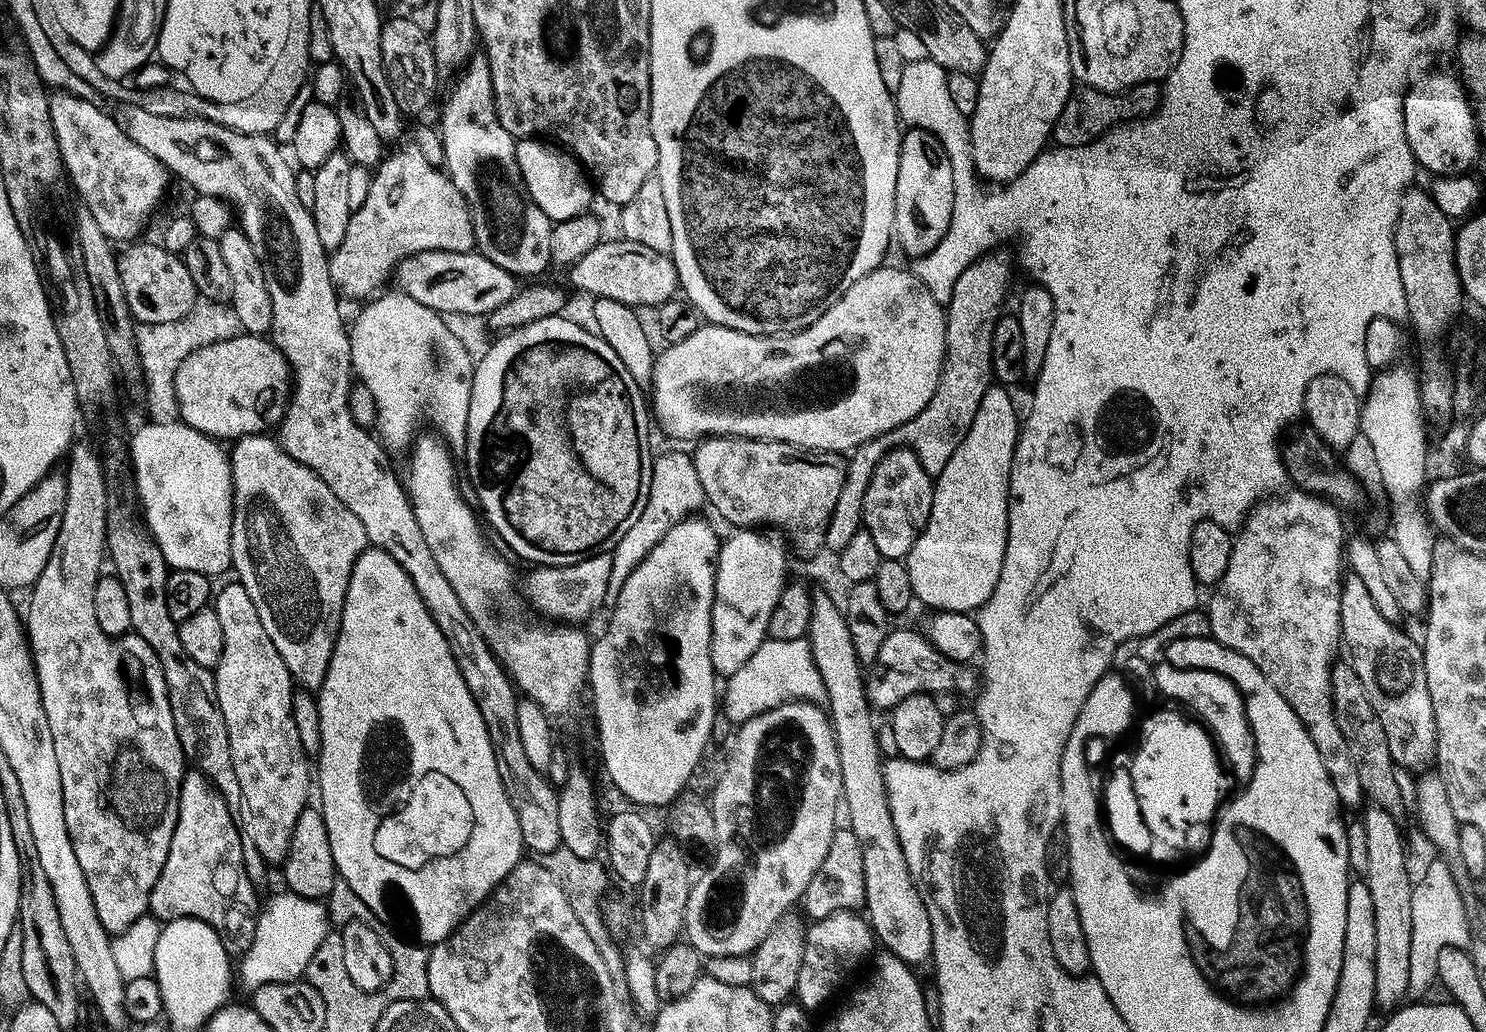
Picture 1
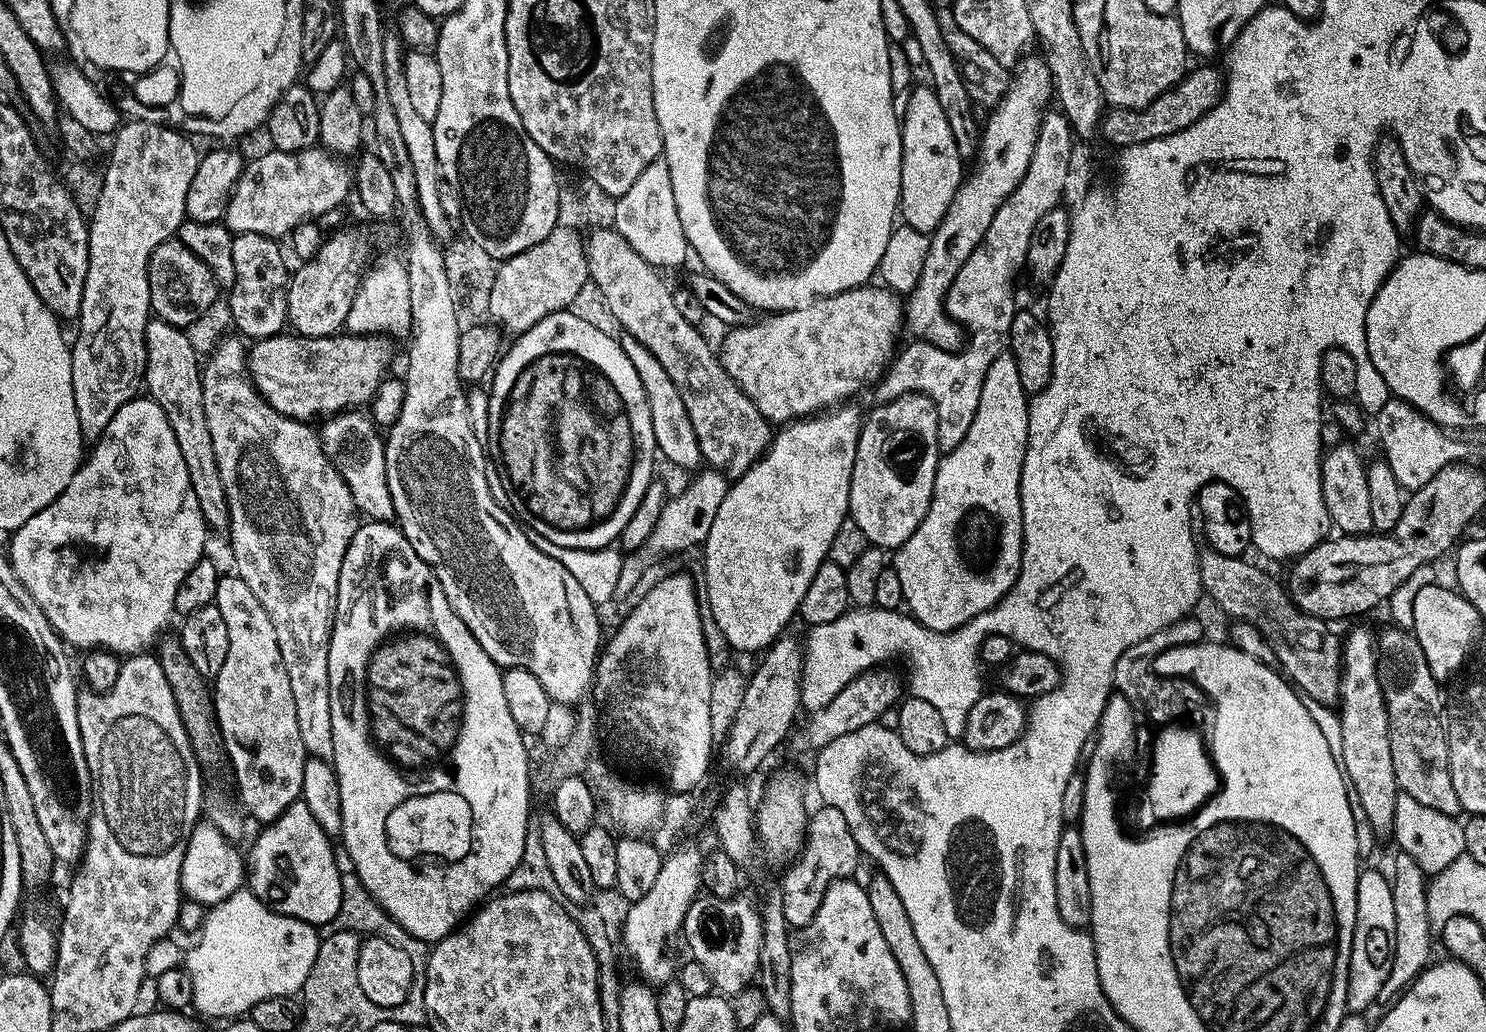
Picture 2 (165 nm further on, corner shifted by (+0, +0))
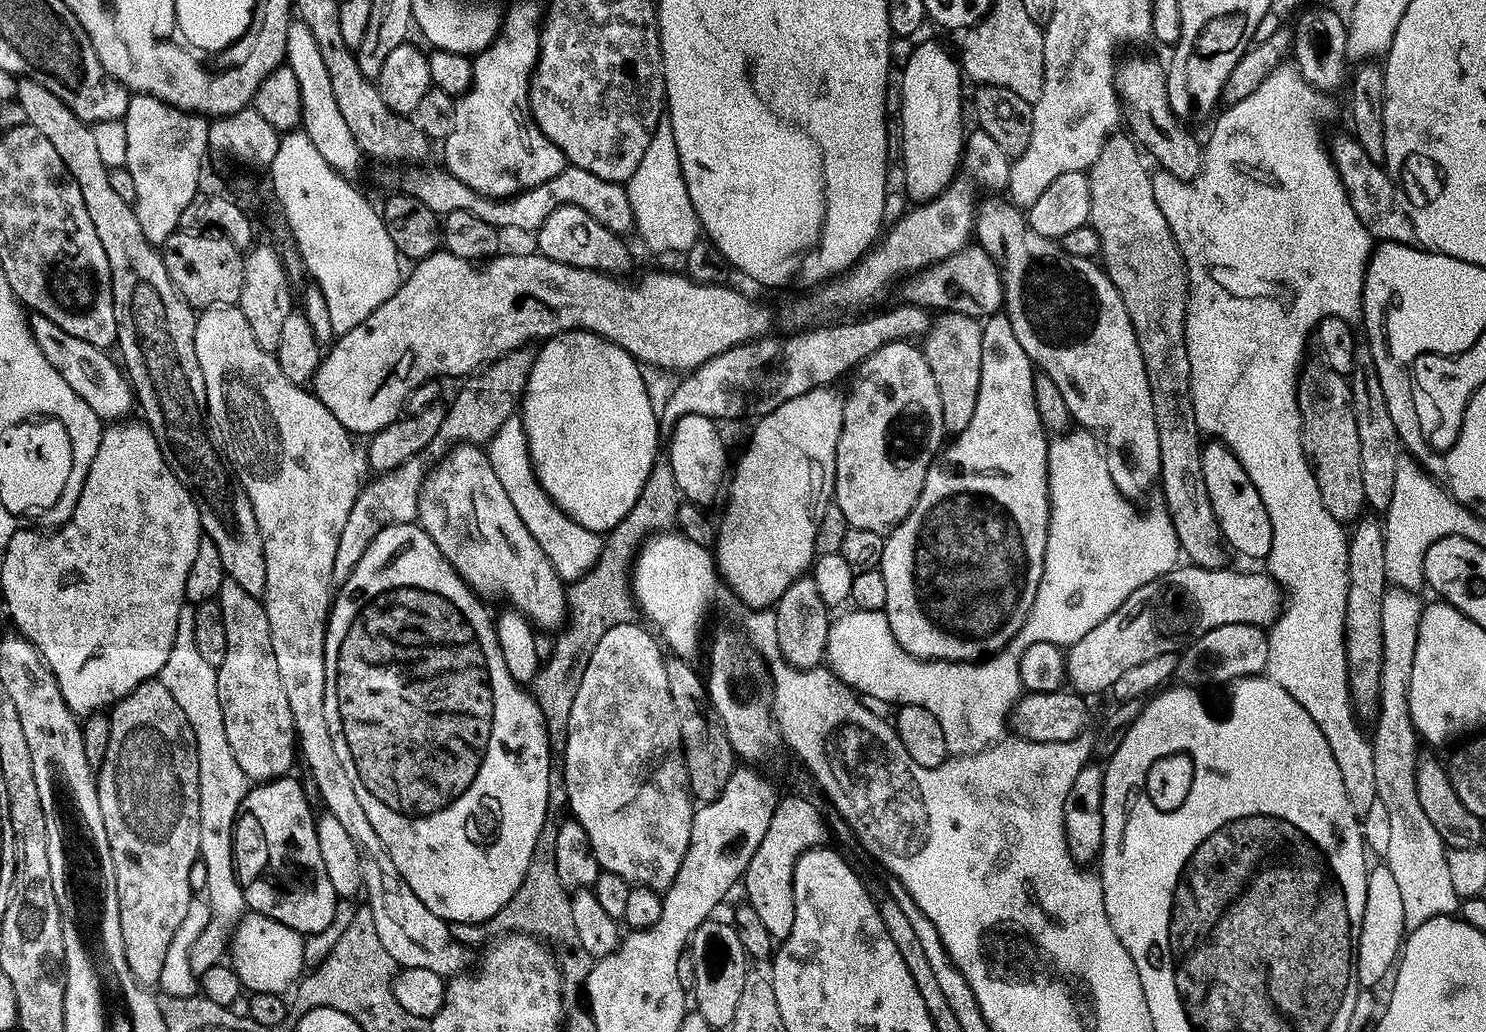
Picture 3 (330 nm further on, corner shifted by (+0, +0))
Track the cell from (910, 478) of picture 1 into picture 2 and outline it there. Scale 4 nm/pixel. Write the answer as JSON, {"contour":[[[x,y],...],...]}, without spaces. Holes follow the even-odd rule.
{"contour":[[[904,392],[897,400],[874,409],[869,416],[867,413],[860,429],[854,470],[850,478],[848,510],[850,519],[858,526],[858,530],[862,530],[869,545],[895,550],[907,542],[914,530],[918,530],[922,518],[926,518],[930,510],[936,467],[940,465],[941,455],[938,446],[938,414],[934,402],[930,402],[928,396],[918,392]]]}

